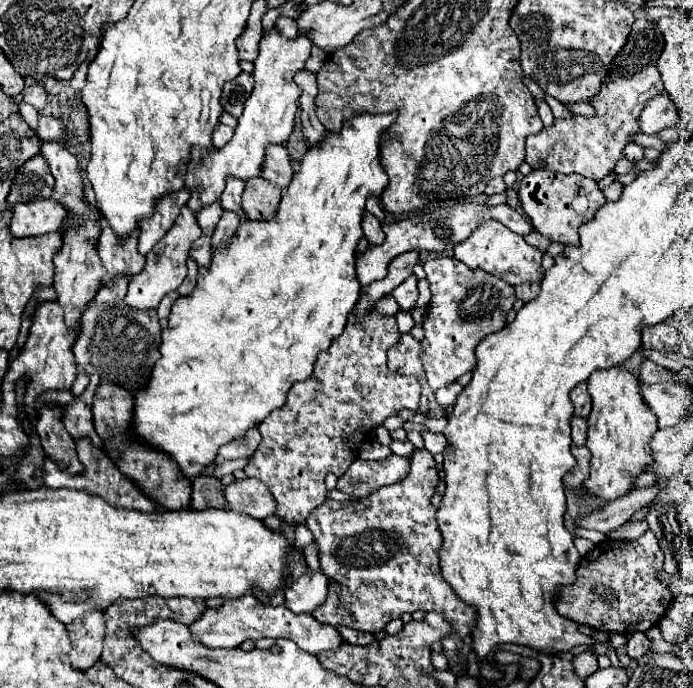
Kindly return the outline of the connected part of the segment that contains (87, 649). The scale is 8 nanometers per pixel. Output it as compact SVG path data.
M90 609L88 613L80 615L74 623L68 625L68 635L72 645L68 657L74 669L86 671L100 659L104 633L106 633L106 623L102 609Z

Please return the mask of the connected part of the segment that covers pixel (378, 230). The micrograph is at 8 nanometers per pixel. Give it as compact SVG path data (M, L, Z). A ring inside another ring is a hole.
M370 213L364 215L364 219L362 219L362 229L364 229L364 237L368 239L370 245L380 245L380 243L384 241L382 225L380 225L380 221L378 221L374 215L370 215Z

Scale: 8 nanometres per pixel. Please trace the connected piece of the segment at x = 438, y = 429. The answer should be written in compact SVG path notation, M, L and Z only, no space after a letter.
M428 417L428 419L424 421L424 427L426 427L428 431L434 431L434 433L442 433L446 425L448 425L448 417L440 417L440 419Z

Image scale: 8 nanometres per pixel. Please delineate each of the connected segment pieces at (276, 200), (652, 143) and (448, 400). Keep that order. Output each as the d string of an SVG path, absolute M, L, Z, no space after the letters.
M252 179L246 185L246 191L242 195L242 207L248 215L248 219L256 221L270 221L278 213L282 193L266 179Z
M640 132L638 134L635 134L632 139L636 144L644 148L652 147L658 149L660 152L666 149L666 144L663 141L661 142L661 140L657 136L645 135Z
M452 383L452 385L446 385L442 389L436 389L436 401L442 405L442 407L452 407L454 401L456 401L456 395L462 391L462 387L458 383Z

